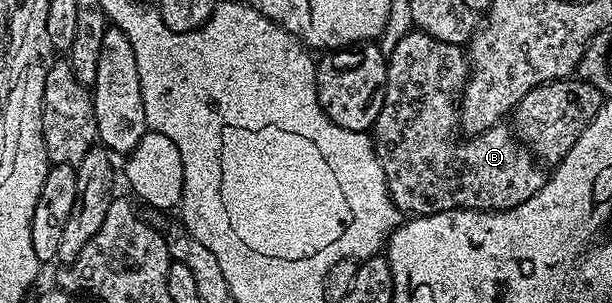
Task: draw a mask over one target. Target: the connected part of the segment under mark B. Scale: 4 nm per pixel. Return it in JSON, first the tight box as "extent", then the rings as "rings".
{"extent":[373,28,545,216],"rings":[[[414,28],[410,30],[399,43],[397,43],[397,48],[393,48],[393,52],[387,58],[387,90],[383,94],[381,112],[377,116],[377,120],[373,127],[373,141],[375,143],[377,160],[381,160],[381,168],[385,172],[387,190],[391,193],[391,202],[404,215],[418,216],[420,214],[435,214],[438,210],[458,209],[508,210],[517,204],[521,204],[525,200],[529,200],[529,196],[533,196],[543,187],[545,181],[544,167],[540,165],[535,155],[515,137],[510,125],[500,124],[498,126],[490,126],[485,132],[464,137],[462,139],[464,142],[458,142],[458,140],[455,139],[455,130],[457,134],[457,131],[460,129],[459,104],[457,99],[460,97],[461,91],[467,85],[468,73],[469,58],[465,53],[463,46],[454,46],[445,40],[437,40],[433,36],[429,36],[423,30],[417,30]]]}

